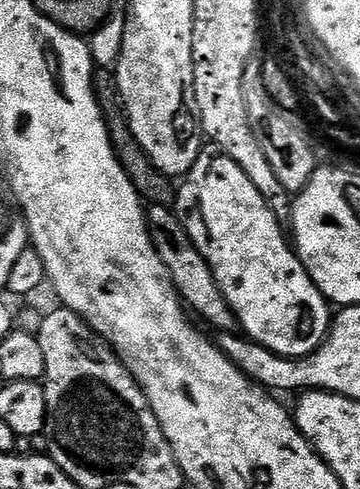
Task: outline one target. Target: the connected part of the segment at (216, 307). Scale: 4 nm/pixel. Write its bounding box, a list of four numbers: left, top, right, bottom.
[145,204,238,333]

